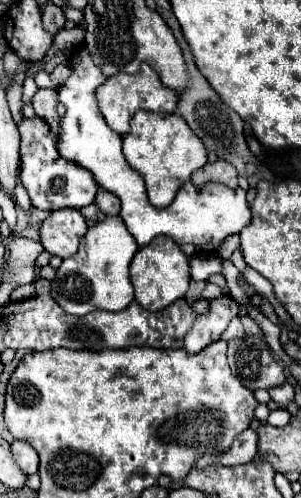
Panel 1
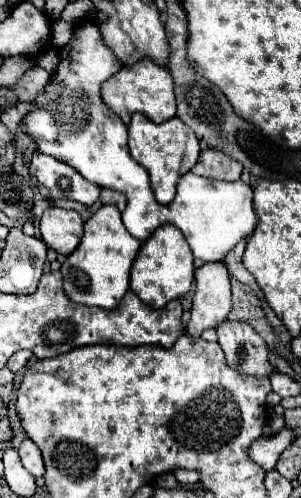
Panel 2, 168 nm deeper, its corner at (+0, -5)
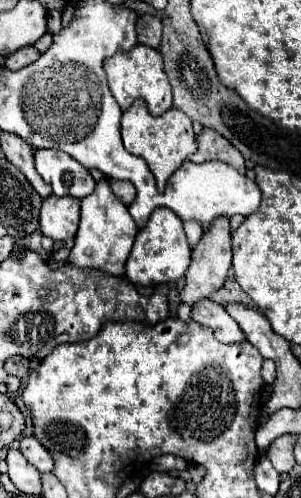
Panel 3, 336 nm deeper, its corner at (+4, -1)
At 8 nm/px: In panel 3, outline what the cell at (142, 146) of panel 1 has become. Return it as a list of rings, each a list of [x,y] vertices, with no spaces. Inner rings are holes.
[[[134,100],[134,104],[122,114],[120,122],[124,148],[146,160],[148,168],[152,170],[158,190],[164,190],[168,178],[182,166],[182,162],[196,152],[196,136],[192,130],[192,120],[176,108],[166,110],[162,116],[152,116],[144,100]]]

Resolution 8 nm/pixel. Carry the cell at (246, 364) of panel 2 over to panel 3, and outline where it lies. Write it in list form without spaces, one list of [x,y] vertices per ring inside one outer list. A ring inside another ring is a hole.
[[[210,298],[194,302],[190,318],[198,324],[212,328],[214,336],[220,342],[244,342],[246,340],[242,330],[238,330],[238,324],[234,322],[234,318],[226,314],[226,310],[220,304],[212,302]]]

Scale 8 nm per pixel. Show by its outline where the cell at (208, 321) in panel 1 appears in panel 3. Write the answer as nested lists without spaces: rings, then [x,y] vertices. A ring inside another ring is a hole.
[[[226,216],[216,218],[208,230],[204,230],[200,242],[192,248],[192,262],[186,270],[186,286],[180,292],[180,300],[186,304],[208,298],[212,292],[220,290],[232,262],[232,246],[230,246],[230,220]]]

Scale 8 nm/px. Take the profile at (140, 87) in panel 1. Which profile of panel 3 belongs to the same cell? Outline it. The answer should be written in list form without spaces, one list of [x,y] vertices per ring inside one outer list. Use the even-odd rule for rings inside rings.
[[[138,44],[128,52],[118,50],[114,56],[104,60],[104,70],[108,76],[108,86],[122,110],[128,110],[136,98],[144,98],[148,102],[150,114],[154,114],[154,116],[160,116],[168,108],[172,108],[172,88],[170,88],[170,82],[164,72],[162,54],[158,50],[154,50],[146,44]]]

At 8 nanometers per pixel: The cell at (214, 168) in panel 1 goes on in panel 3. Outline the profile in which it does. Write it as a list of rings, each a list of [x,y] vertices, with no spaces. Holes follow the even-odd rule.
[[[202,128],[202,132],[196,136],[198,140],[198,150],[196,154],[190,156],[192,162],[208,162],[208,160],[220,160],[230,166],[234,166],[238,172],[246,172],[244,158],[242,154],[216,130],[212,128]]]

